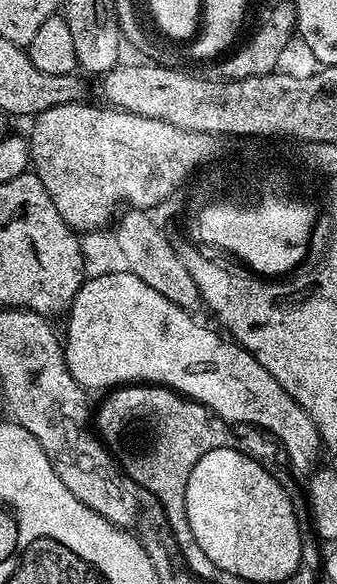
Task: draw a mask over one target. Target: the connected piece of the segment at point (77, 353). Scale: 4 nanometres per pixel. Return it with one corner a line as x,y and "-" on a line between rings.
111,272
84,278
66,319
65,352
69,373
84,389
99,391
102,387
114,389
134,383
169,387
180,395
204,403
232,425
252,423
276,435
280,445
287,450
290,470
296,476
310,476
320,466
321,440
317,425
313,425
309,413
305,413
305,409
301,409
301,405
297,405
297,401
293,401
293,397
289,397
281,385
277,385
269,369
261,366
245,348
220,334
214,326
211,328
198,323
192,312
157,293
140,277
127,272

